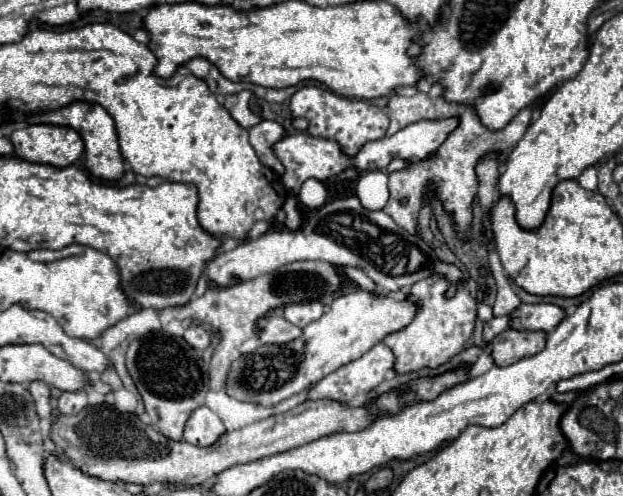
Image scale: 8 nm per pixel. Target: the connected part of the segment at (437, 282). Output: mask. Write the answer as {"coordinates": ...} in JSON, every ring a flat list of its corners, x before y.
{"coordinates":[[430,275,410,289,410,297,418,303,418,313,412,319,412,323,398,331,390,333,384,343,394,351,396,355,396,371,398,373,410,373,418,371,422,367,438,367,446,363,452,355,460,353,470,339,474,331,474,321,476,321,476,299,464,291,464,285,456,285,454,297,446,297,446,291,450,289,450,281,444,275]]}

